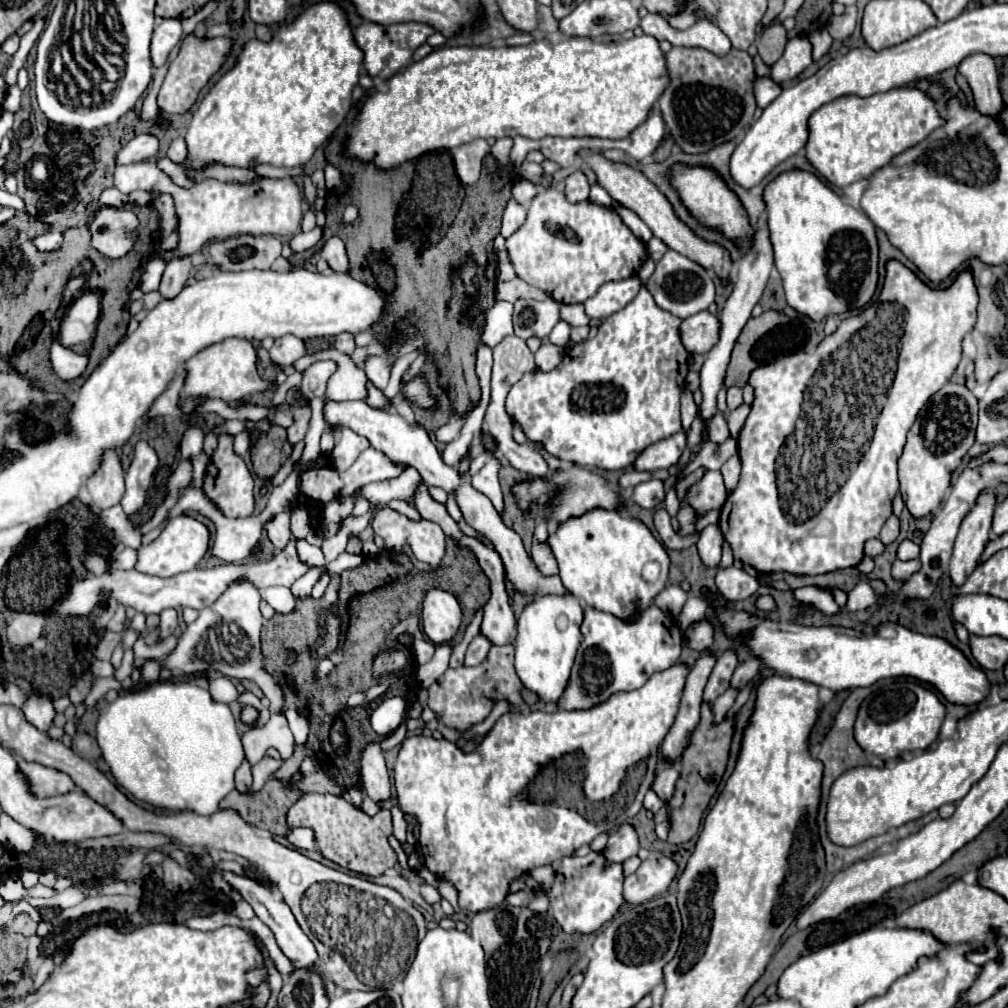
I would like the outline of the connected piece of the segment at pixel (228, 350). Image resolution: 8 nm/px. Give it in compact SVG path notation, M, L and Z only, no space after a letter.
M229 338L229 340L217 342L209 348L203 348L195 356L191 356L183 366L187 372L187 378L183 384L183 394L187 398L219 398L219 400L231 404L237 398L249 396L253 392L271 392L275 389L273 382L259 378L257 352L249 340Z

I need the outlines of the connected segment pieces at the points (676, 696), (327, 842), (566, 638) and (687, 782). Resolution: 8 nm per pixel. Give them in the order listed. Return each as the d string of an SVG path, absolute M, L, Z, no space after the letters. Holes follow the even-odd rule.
M673 664L671 668L667 670L661 670L661 672L655 672L643 688L639 690L633 690L633 692L617 692L613 694L605 704L599 704L597 708L591 708L591 710L585 710L585 712L519 712L519 716L515 712L507 712L503 714L495 726L487 732L485 740L469 754L463 754L455 742L449 742L445 738L441 740L435 740L433 736L411 736L407 738L403 744L401 744L401 750L399 750L399 756L397 756L397 764L395 764L395 786L397 786L397 796L399 796L399 806L417 816L419 820L419 828L421 828L421 834L419 834L419 852L425 860L425 866L429 872L437 874L439 878L445 878L449 880L457 890L459 890L459 906L467 912L481 912L481 910L489 910L489 908L495 908L499 906L505 896L507 896L507 890L509 890L509 884L513 880L517 880L519 876L523 876L525 872L537 868L537 866L543 866L543 864L553 864L553 862L559 862L561 858L565 856L571 856L577 848L581 848L583 844L591 844L595 836L599 836L601 832L607 832L611 834L617 826L621 826L617 820L613 818L607 818L601 814L601 808L595 806L593 802L601 802L601 800L607 800L611 798L619 788L621 788L621 782L627 774L627 768L643 758L649 758L649 754L661 754L659 748L663 744L663 738L667 736L669 728L673 726L675 722L675 716L677 716L677 710L679 710L679 700L681 700L681 694L683 694L683 688L685 688L685 678L689 674L689 666L687 664ZM553 758L559 758L551 764L545 766L547 760L553 760Z
M303 794L287 814L289 828L305 826L315 832L317 844L325 858L341 864L347 870L379 876L383 870L393 868L397 862L395 850L389 846L387 838L391 834L391 812L381 810L377 816L369 818L361 810L353 808L339 796L331 794Z
M569 592L561 596L557 594L537 596L523 608L521 616L517 618L515 670L525 688L539 694L539 698L545 704L553 704L553 700L561 696L565 684L569 682L573 658L583 640L583 634L579 630L581 622L583 622L583 608L579 600Z
M705 704L701 706L701 722L693 734L689 748L681 756L679 782L677 782L673 800L669 800L671 830L669 830L667 842L683 844L683 842L689 842L699 832L703 812L707 810L709 800L715 796L717 786L719 786L723 772L725 772L729 746L731 746L731 738L733 738L733 724L735 724L735 720L731 718L731 720L723 720L721 724L715 726L711 708L705 708Z

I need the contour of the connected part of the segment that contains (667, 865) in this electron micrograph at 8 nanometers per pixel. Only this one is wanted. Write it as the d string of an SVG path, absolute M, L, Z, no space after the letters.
M653 856L641 862L637 872L623 882L623 900L627 904L643 904L663 894L677 874L677 864L667 856Z

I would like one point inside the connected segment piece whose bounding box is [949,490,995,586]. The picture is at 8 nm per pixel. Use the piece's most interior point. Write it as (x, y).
(974, 534)

